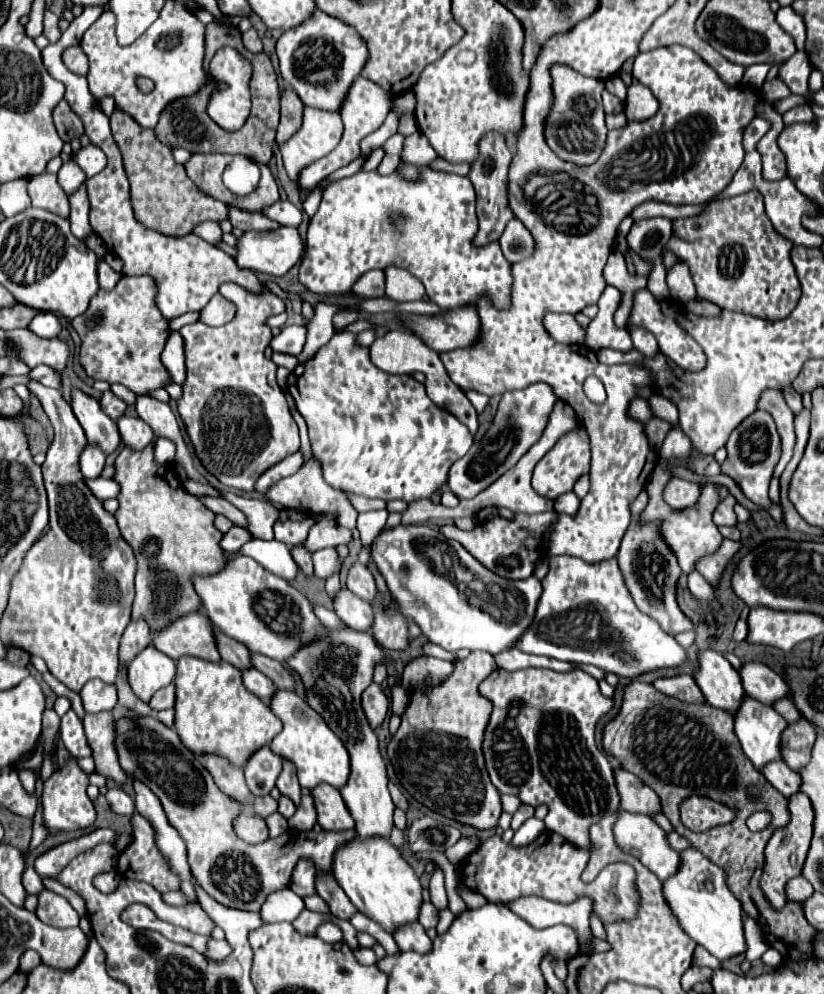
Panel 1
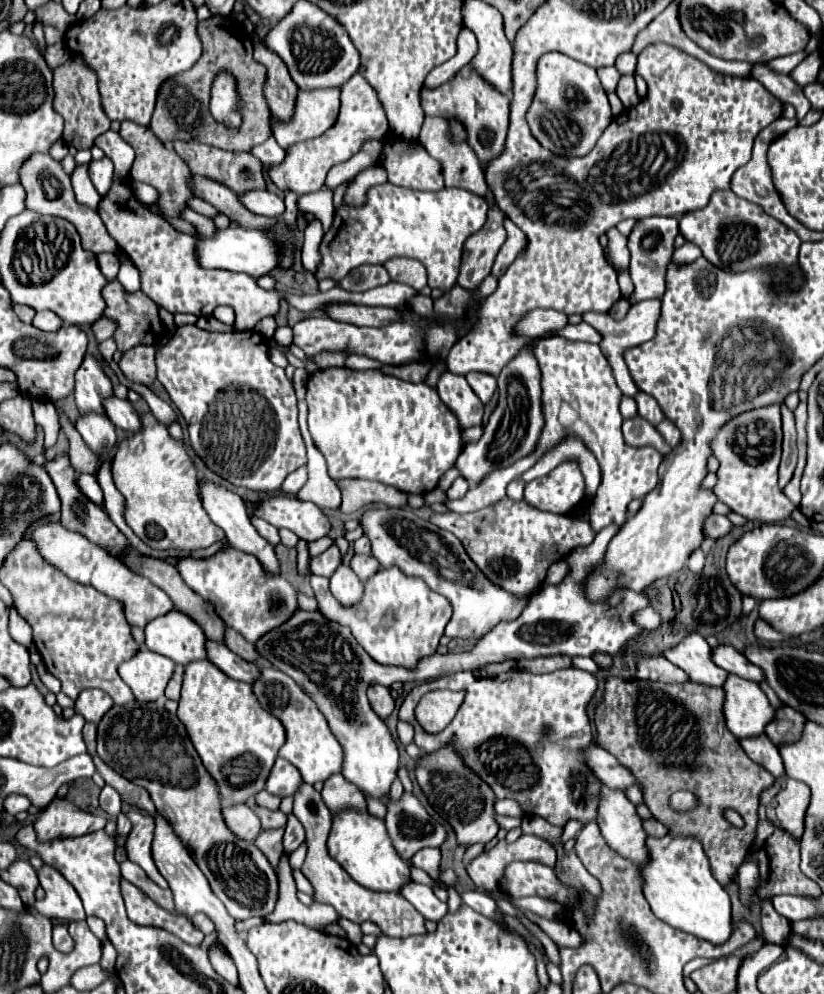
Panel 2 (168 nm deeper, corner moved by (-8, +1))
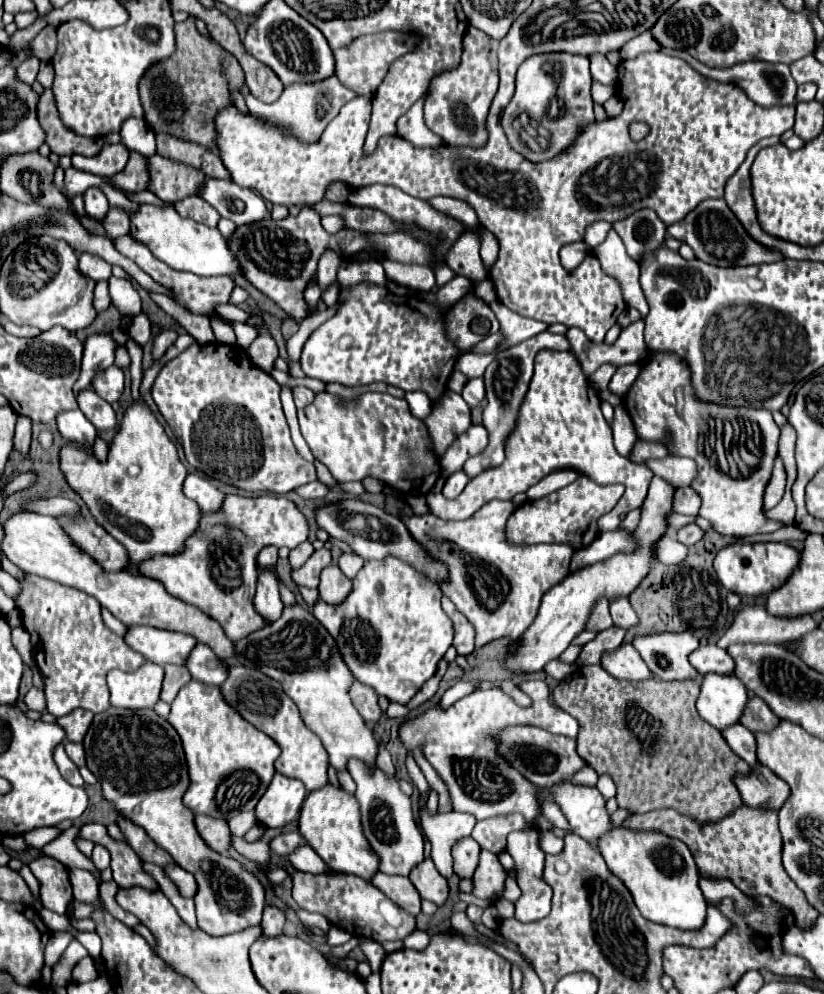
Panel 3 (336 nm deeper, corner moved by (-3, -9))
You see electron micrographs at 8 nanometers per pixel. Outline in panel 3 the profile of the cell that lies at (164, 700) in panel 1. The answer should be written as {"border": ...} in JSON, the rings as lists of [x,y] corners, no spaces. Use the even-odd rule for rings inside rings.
{"border":[[[165,666],[165,682],[161,690],[161,700],[171,704],[177,696],[177,692],[191,680],[191,674],[185,666]]]}

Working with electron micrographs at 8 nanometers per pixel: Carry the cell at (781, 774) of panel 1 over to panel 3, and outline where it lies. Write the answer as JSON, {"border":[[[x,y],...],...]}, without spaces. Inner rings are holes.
{"border":[[[735,724],[735,726],[727,728],[727,730],[723,730],[723,738],[731,746],[731,750],[739,758],[743,758],[751,768],[757,764],[757,744],[755,744],[755,736],[743,724]]]}

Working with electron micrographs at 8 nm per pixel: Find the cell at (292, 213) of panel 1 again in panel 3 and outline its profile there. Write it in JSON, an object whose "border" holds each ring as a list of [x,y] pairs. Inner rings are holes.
{"border":[[[207,178],[205,188],[199,196],[209,202],[221,214],[221,218],[229,218],[239,226],[253,224],[269,216],[269,210],[261,196],[229,180]]]}

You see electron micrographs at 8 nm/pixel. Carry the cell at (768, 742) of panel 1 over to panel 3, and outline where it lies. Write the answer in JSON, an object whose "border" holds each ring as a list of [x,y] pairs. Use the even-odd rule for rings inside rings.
{"border":[[[705,674],[697,710],[703,720],[723,730],[741,720],[747,700],[747,688],[743,688],[743,682],[735,676]]]}

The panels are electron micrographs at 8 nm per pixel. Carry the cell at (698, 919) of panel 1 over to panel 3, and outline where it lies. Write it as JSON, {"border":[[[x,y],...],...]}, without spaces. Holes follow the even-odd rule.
{"border":[[[623,826],[599,840],[599,852],[609,870],[629,888],[641,916],[679,930],[701,930],[707,920],[709,902],[699,888],[699,872],[689,848],[659,832],[633,832]]]}

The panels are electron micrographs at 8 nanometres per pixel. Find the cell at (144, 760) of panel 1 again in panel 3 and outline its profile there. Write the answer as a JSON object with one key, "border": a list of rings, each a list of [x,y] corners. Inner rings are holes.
{"border":[[[109,708],[95,714],[83,744],[87,768],[101,782],[105,800],[145,828],[155,844],[195,876],[199,890],[193,900],[199,928],[209,936],[225,936],[259,924],[265,908],[265,886],[241,862],[207,848],[197,834],[195,814],[183,804],[189,776],[181,738],[175,728],[155,710]]]}

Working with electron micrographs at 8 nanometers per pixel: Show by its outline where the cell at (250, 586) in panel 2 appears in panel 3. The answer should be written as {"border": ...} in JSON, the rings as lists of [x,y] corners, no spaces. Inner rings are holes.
{"border":[[[273,494],[257,498],[227,496],[221,514],[201,518],[201,526],[197,534],[187,540],[185,552],[177,556],[149,558],[139,564],[139,572],[163,582],[171,596],[203,610],[207,616],[211,616],[225,628],[229,640],[239,642],[247,638],[251,632],[269,626],[269,622],[265,622],[253,606],[257,580],[257,552],[268,545],[295,548],[301,542],[305,542],[307,536],[307,518],[289,498]]]}

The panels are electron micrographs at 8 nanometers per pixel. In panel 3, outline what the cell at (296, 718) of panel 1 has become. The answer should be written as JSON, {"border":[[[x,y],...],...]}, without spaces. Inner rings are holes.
{"border":[[[231,666],[229,678],[221,686],[225,700],[255,728],[271,736],[279,748],[281,756],[275,760],[275,770],[283,776],[297,778],[305,784],[309,792],[323,788],[327,780],[327,768],[329,768],[329,754],[321,740],[303,724],[303,718],[299,716],[299,708],[295,702],[283,692],[283,688],[265,676],[259,670],[245,668],[245,666]]]}

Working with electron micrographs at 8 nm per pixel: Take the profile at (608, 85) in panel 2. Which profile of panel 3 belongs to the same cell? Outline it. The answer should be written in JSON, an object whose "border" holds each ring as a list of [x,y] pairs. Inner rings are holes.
{"border":[[[593,54],[591,58],[591,76],[595,82],[601,82],[605,86],[613,86],[617,82],[617,68],[601,54]]]}

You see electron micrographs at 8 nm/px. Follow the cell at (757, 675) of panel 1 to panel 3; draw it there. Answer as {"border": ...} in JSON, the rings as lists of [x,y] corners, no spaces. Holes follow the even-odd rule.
{"border":[[[715,644],[699,646],[689,656],[689,662],[701,674],[707,674],[707,672],[715,672],[715,674],[723,674],[723,676],[733,676],[735,674],[735,662],[731,660],[731,656],[725,650],[717,648]]]}

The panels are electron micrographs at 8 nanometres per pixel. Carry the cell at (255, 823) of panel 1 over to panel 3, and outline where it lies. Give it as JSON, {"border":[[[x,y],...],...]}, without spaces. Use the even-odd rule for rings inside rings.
{"border":[[[197,814],[195,826],[201,834],[201,838],[211,846],[215,852],[227,852],[231,848],[231,830],[227,820],[217,820],[211,816]]]}

